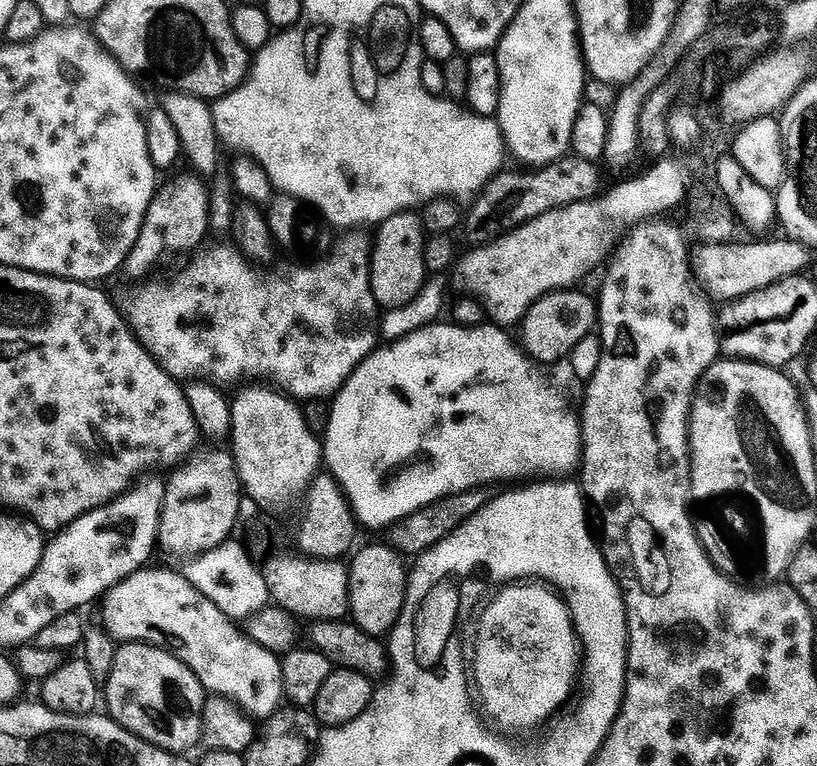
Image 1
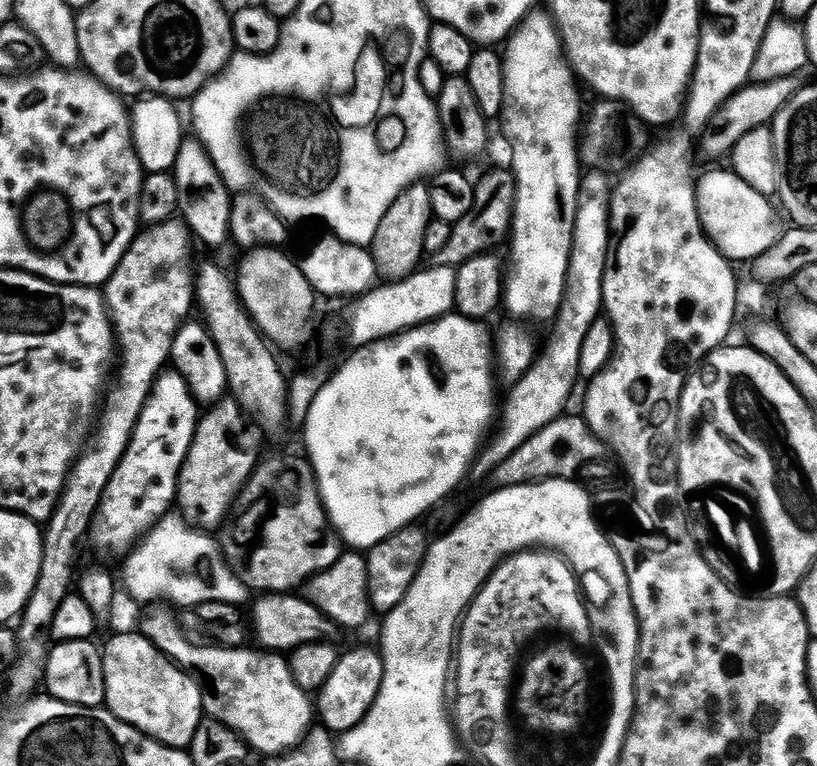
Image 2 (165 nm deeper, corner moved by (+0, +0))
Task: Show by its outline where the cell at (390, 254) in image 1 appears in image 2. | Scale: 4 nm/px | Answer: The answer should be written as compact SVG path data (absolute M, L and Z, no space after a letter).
M427 183L411 184L402 194L398 194L398 198L394 198L394 206L386 210L377 230L377 236L370 245L373 262L385 281L405 280L421 267L420 259L425 259L426 256L424 251L426 226L430 226L433 218Z

